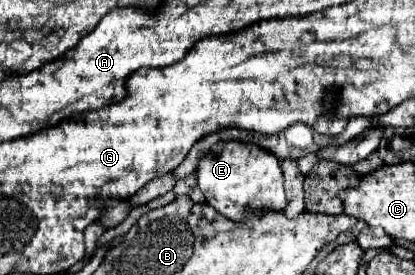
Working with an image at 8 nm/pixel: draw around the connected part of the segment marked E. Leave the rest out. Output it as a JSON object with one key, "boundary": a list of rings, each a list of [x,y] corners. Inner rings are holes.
{"boundary":[[[228,140],[218,142],[210,148],[210,152],[198,164],[198,188],[202,190],[206,202],[230,220],[242,220],[244,208],[252,210],[284,210],[288,200],[284,194],[284,176],[280,168],[280,160],[252,142]]]}

